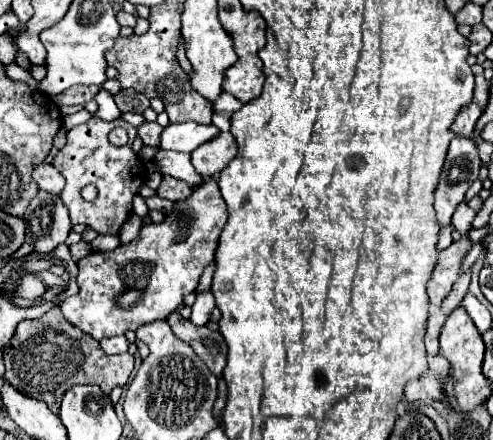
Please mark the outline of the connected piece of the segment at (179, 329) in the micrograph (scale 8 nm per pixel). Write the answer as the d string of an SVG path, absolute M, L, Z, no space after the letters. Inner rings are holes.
M178 311L170 313L166 321L170 323L176 337L186 341L216 377L222 377L226 365L226 343L222 335L218 331L194 325L190 319L184 319Z

